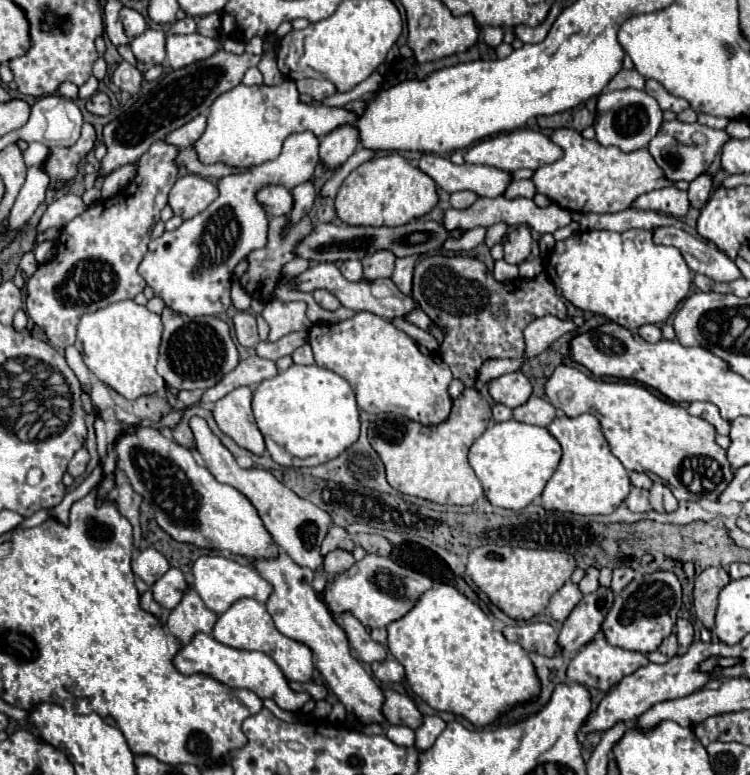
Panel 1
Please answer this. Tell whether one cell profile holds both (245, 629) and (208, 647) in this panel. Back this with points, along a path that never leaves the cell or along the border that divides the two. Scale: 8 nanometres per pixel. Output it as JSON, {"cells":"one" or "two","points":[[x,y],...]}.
{"cells":"two","points":[[211,633],[218,642],[226,644],[226,646],[238,648],[238,650],[259,650],[264,652],[264,654],[267,654],[276,662],[281,671]]}

